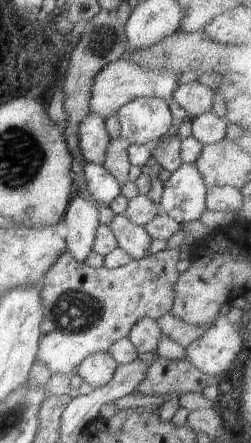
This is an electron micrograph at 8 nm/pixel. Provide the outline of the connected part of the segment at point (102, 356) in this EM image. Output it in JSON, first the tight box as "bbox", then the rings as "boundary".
{"bbox":[76,352,118,388],"boundary":[[[100,352],[90,356],[79,365],[76,375],[91,388],[101,388],[118,369],[118,364],[108,352]]]}

